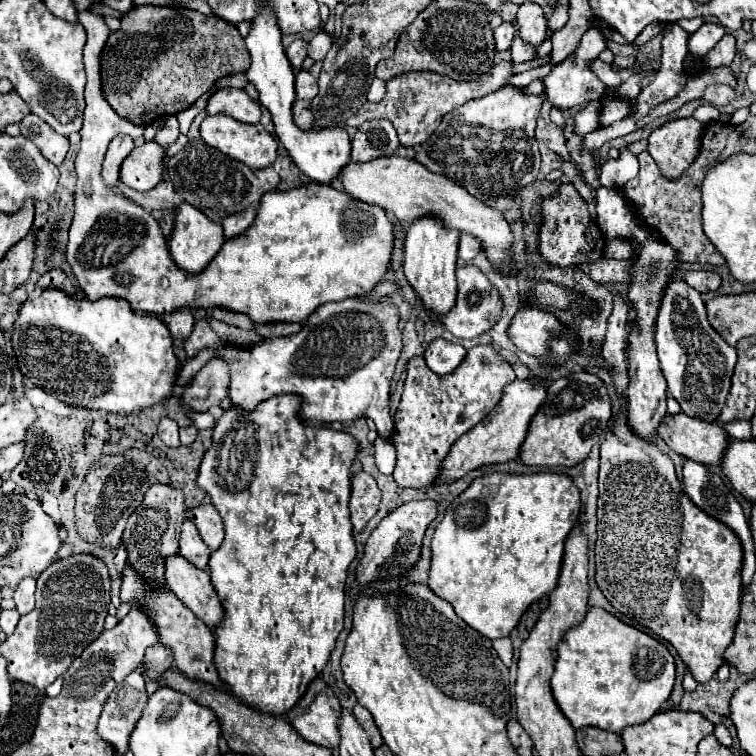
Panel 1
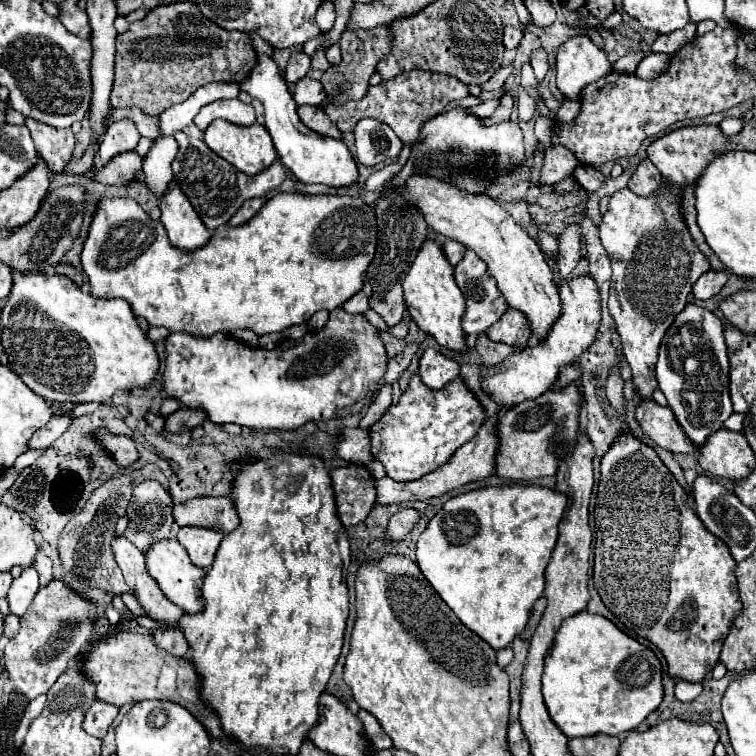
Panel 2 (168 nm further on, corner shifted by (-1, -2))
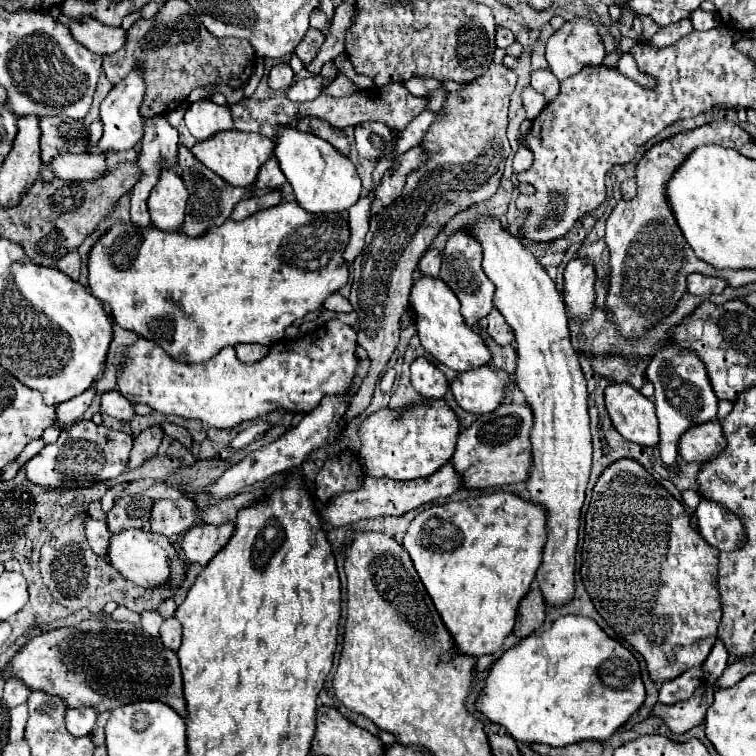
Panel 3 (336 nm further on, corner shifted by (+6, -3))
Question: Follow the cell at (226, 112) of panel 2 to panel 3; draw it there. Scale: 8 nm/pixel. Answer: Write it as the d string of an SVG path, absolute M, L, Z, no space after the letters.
M199 100L187 108L185 124L189 132L201 142L231 128L231 110L217 106L211 100Z

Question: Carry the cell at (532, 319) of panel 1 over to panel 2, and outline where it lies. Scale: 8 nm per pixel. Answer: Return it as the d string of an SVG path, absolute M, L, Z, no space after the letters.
M508 309L500 323L496 323L496 327L492 327L492 331L488 331L488 337L492 341L500 341L518 349L524 349L528 345L532 331L528 325L526 315L522 315L522 311L518 309Z

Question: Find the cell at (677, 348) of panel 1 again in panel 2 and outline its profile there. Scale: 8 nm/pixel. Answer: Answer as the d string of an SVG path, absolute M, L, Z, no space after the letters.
M688 303L684 311L674 319L672 327L668 327L662 345L660 345L660 355L656 363L656 379L660 391L666 395L670 409L674 411L678 423L684 427L684 433L698 445L702 447L706 439L722 429L724 421L732 415L732 401L728 393L730 385L730 357L728 357L728 347L724 341L724 323L720 317L696 303Z

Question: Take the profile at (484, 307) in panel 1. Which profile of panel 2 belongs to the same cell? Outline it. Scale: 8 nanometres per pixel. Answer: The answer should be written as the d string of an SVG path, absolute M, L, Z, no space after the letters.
M468 249L464 259L454 267L454 277L456 277L456 283L458 283L460 291L464 293L464 299L466 299L466 311L462 315L462 329L468 335L486 333L494 323L500 321L500 317L508 309L508 303L506 303L504 295L500 293L496 281L486 271L486 263L474 251Z

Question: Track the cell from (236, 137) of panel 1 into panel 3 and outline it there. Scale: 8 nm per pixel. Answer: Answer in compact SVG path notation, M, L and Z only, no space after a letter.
M227 130L227 132L219 132L215 138L197 142L191 148L191 154L209 170L213 170L219 178L223 178L227 184L231 186L253 186L257 180L257 172L259 168L265 164L265 160L271 156L273 152L273 140L255 134L255 132L237 132L237 130Z

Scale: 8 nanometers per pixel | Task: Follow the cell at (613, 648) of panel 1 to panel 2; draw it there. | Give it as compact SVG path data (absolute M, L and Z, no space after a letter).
M580 611L568 617L554 637L554 645L546 655L546 667L542 675L542 695L552 721L562 729L568 739L588 735L620 735L638 729L646 717L658 709L664 699L662 665L656 653L622 633L612 621L602 615Z

